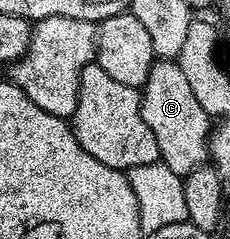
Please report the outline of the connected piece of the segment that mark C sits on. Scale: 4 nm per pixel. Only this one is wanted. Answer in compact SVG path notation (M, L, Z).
M154 59L140 94L143 122L151 126L151 134L155 134L155 142L159 142L160 161L182 178L202 167L210 159L211 117L207 110L203 110L203 106L199 106L176 59Z

